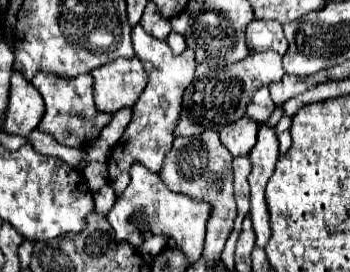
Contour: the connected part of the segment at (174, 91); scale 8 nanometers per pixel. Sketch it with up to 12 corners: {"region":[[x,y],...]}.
{"region":[[132,29],[148,85],[108,161],[116,197],[130,167],[160,173],[194,53]]}

